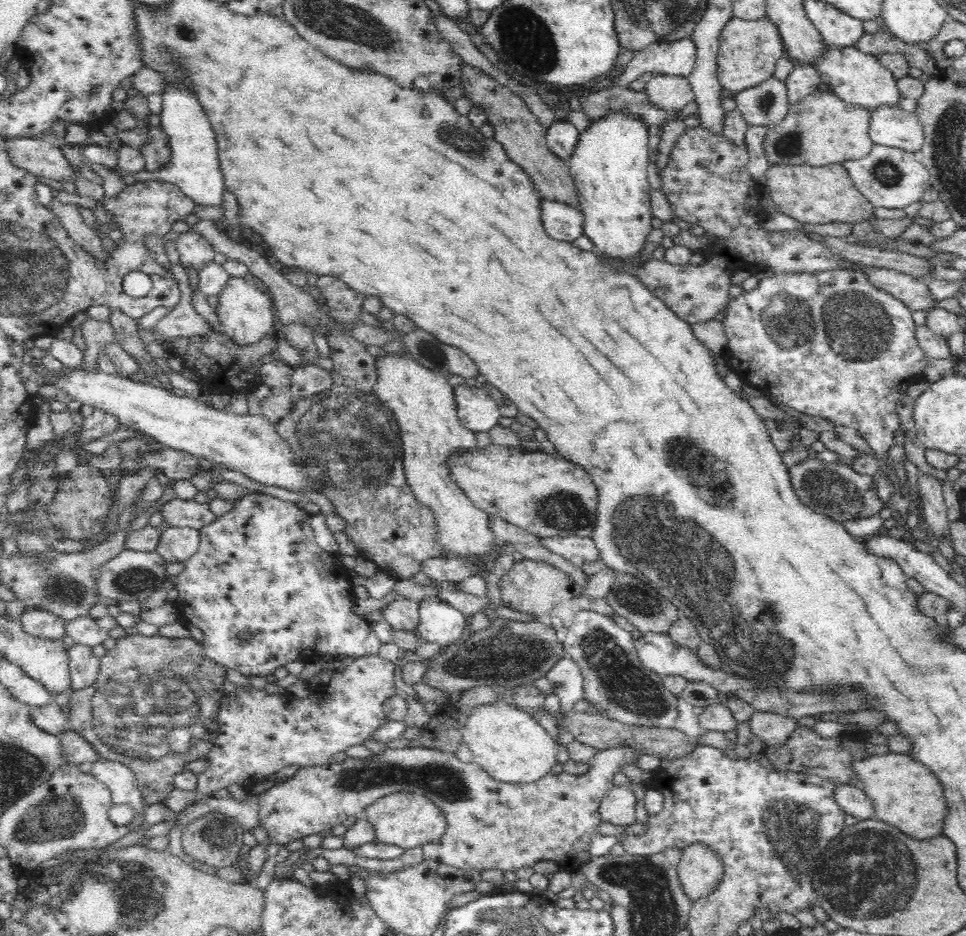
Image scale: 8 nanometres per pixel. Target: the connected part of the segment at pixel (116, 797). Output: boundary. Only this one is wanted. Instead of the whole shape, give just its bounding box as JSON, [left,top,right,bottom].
[91,760,147,818]

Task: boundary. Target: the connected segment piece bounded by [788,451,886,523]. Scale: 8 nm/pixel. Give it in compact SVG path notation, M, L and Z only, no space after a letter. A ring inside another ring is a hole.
M810 451L807 460L790 466L788 472L798 500L834 521L843 523L845 520L870 518L878 515L880 509L886 505L886 502L878 497L877 491L870 489L873 477L857 473L846 461L826 463Z

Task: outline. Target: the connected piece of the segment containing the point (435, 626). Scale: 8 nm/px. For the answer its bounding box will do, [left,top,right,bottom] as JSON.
[414,596,468,645]

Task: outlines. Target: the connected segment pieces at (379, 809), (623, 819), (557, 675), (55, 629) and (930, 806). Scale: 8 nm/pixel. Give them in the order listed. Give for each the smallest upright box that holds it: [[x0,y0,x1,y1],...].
[[365,794,448,848],[599,787,637,827],[546,656,584,713],[21,609,66,640],[852,751,948,840]]

